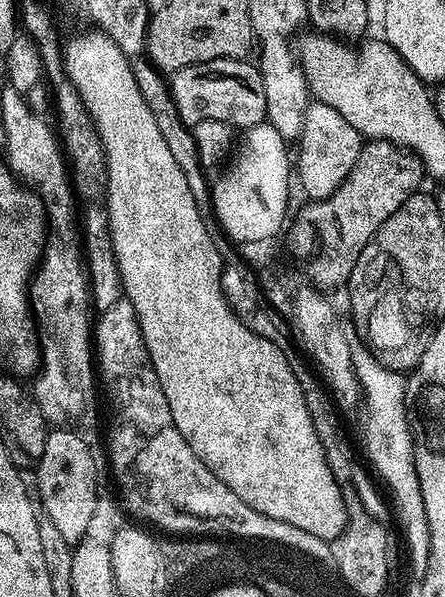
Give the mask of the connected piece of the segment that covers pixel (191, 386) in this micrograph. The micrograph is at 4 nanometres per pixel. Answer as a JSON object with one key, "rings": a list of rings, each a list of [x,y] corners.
{"rings":[[[88,29],[82,35],[77,35],[65,47],[65,75],[68,82],[79,93],[83,105],[89,111],[93,124],[97,127],[97,136],[101,138],[101,144],[105,150],[105,164],[109,184],[105,194],[105,208],[109,214],[109,228],[111,229],[111,241],[115,249],[115,261],[119,265],[121,274],[121,289],[124,298],[135,305],[135,311],[139,317],[143,341],[147,345],[147,353],[151,357],[151,363],[155,365],[155,373],[159,377],[159,385],[163,385],[163,393],[167,397],[167,405],[171,405],[171,417],[175,417],[175,429],[183,433],[187,445],[191,445],[193,452],[200,457],[203,465],[235,493],[251,509],[263,513],[280,523],[295,525],[295,529],[303,529],[304,533],[314,534],[315,537],[334,541],[340,540],[346,533],[346,506],[341,495],[341,484],[333,476],[329,468],[323,445],[319,441],[319,433],[315,433],[315,425],[311,421],[309,404],[303,397],[303,389],[293,372],[294,366],[288,363],[283,349],[275,345],[266,337],[253,333],[243,323],[231,305],[221,288],[220,277],[223,262],[223,252],[217,248],[213,235],[209,232],[206,216],[202,215],[199,205],[195,203],[195,195],[191,185],[187,183],[187,177],[183,169],[179,167],[179,161],[175,161],[167,145],[167,137],[159,129],[159,121],[155,121],[155,113],[147,105],[145,95],[141,92],[141,80],[138,72],[134,71],[130,56],[123,53],[115,41],[111,41],[109,35],[103,34],[100,29]]]}

